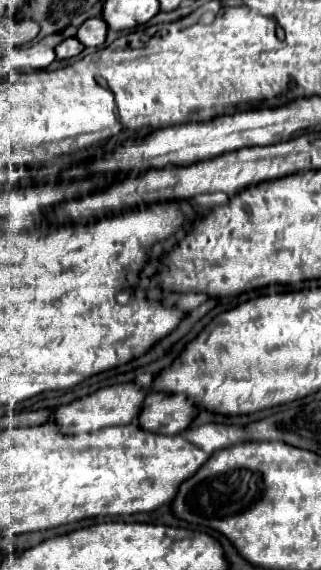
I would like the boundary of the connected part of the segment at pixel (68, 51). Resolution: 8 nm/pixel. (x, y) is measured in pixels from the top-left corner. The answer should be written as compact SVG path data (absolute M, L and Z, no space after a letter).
M64 39L60 45L56 45L56 57L58 59L70 59L70 57L76 57L80 55L84 47L78 43L78 39Z

